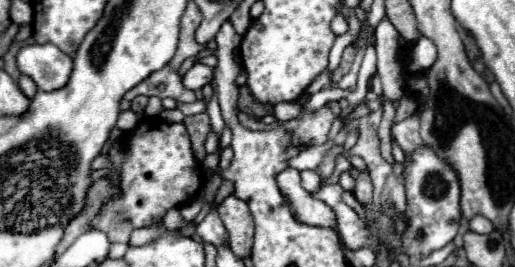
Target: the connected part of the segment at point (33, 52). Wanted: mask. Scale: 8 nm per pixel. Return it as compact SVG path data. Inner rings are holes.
M32 44L18 52L18 68L28 74L40 90L58 90L66 86L74 60L54 44Z

